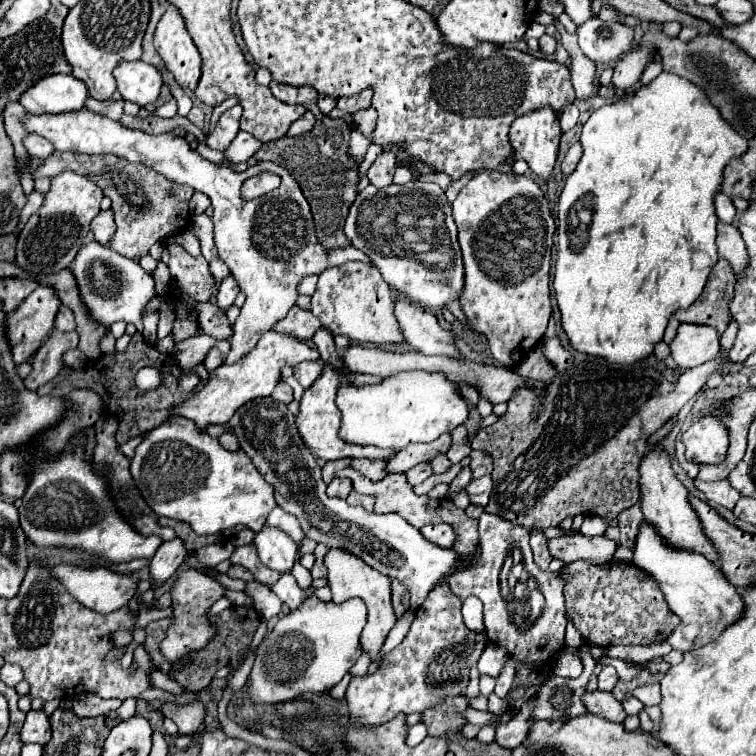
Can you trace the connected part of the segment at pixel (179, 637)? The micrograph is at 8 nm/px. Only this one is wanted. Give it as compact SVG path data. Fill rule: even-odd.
M185 568L185 570L177 572L177 578L171 586L173 622L169 624L167 636L159 646L163 658L169 664L179 664L189 650L201 650L217 636L217 628L209 622L209 608L213 606L213 602L217 602L223 596L223 592L225 592L225 588L217 580L197 572L193 568Z

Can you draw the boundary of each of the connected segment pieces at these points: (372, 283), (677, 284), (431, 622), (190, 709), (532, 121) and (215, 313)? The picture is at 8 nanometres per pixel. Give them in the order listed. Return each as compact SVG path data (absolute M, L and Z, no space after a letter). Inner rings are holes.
M347 262L335 268L327 268L323 274L319 274L319 284L317 284L317 292L313 294L311 312L317 318L321 318L323 324L335 336L345 334L355 342L369 342L369 344L405 342L405 336L393 314L391 288L373 264Z
M661 72L649 86L641 86L639 90L619 98L617 102L595 110L583 126L581 146L583 146L583 156L575 172L565 180L565 186L559 194L559 204L557 204L559 244L557 244L557 260L555 260L555 270L553 270L553 290L555 290L557 306L561 312L561 326L573 350L589 354L589 356L601 356L617 364L635 364L637 360L643 360L653 354L655 344L663 340L663 332L667 328L669 318L677 310L689 308L701 296L707 276L713 264L717 262L717 248L715 248L717 216L715 216L713 198L715 198L715 192L721 190L723 168L727 166L727 160L741 156L747 150L747 140L743 140L719 116L719 110L707 100L707 96L703 96L703 92L699 92L699 88L695 88L695 84L691 84L689 80L683 80L681 76Z
M447 584L437 586L419 606L411 630L403 642L387 654L383 666L375 674L351 678L345 694L351 720L359 728L375 728L393 720L397 714L419 714L423 708L431 708L431 704L447 696L465 694L469 668L477 664L487 642L487 634L475 634L463 624L461 600L451 594Z
M193 700L187 706L177 706L177 704L163 706L163 716L171 718L179 726L179 734L195 734L203 724L205 714L207 710L199 700Z
M549 106L539 108L535 112L523 114L519 118L513 120L511 130L509 130L509 138L511 144L515 148L515 154L511 158L507 158L503 162L503 166L512 165L515 160L527 160L529 168L543 180L547 180L551 176L551 170L555 166L555 158L557 158L557 150L559 150L559 140L561 140L561 128L559 128L559 118L557 112Z
M199 304L199 326L205 334L213 336L215 340L229 340L233 336L231 322L227 320L225 310L221 310L217 304Z

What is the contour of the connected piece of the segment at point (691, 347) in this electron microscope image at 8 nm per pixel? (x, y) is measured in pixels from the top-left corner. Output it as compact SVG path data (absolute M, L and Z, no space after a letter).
M681 324L673 340L671 356L683 370L695 368L707 360L713 360L719 352L719 334L711 326Z

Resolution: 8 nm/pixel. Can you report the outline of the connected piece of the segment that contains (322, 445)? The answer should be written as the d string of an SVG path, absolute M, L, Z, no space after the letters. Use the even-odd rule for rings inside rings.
M325 366L325 372L321 378L305 390L299 412L297 412L297 430L301 434L301 440L305 446L313 452L313 456L319 462L329 462L329 460L339 460L339 458L383 458L387 460L393 456L391 450L381 450L381 448L355 448L351 444L343 444L339 440L337 430L339 430L339 408L335 408L335 388L339 386L339 380L347 380L347 372L337 372L331 370L331 366Z

